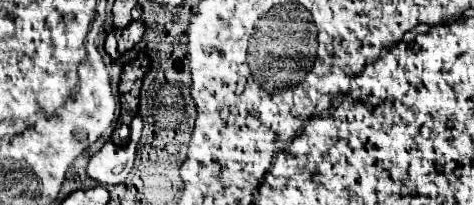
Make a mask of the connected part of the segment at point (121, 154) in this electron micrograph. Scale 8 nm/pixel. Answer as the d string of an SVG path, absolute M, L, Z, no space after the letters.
M137 114L131 122L131 134L127 142L125 144L105 142L91 156L87 174L103 186L123 182L135 164L135 152L137 152L137 142L141 138L141 130L143 130L143 116Z

